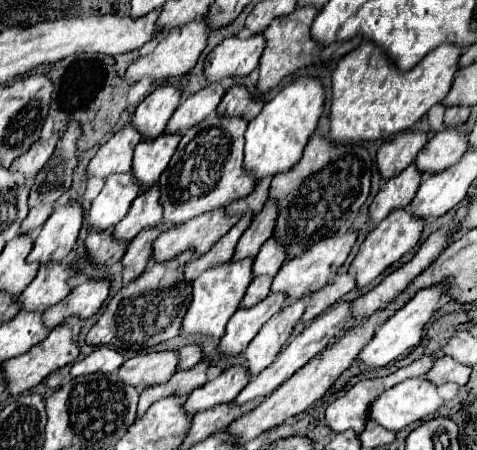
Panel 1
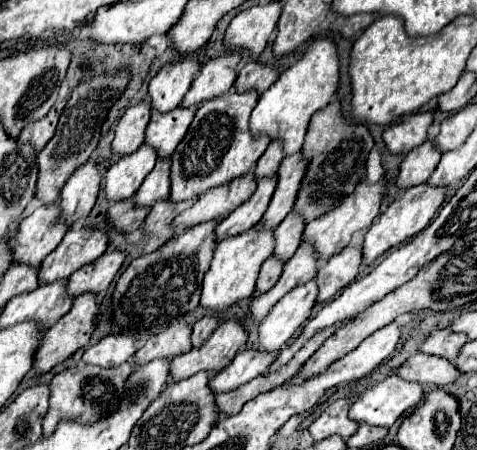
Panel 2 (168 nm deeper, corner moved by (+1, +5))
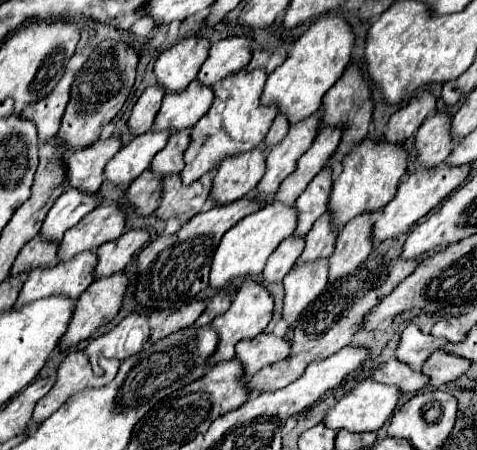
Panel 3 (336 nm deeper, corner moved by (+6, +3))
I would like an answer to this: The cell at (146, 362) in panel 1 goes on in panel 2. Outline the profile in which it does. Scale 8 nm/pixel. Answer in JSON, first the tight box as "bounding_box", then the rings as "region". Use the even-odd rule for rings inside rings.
{"bounding_box":[134,323,192,365],"region":[[[172,323],[170,327],[152,335],[146,341],[146,345],[136,351],[136,355],[134,355],[136,365],[144,365],[158,357],[174,359],[180,353],[186,353],[192,347],[190,333],[192,333],[192,327],[188,323]]]}

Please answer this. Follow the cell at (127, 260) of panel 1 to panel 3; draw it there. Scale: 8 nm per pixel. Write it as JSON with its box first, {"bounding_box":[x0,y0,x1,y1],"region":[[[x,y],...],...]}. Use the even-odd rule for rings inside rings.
{"bounding_box":[153,169,215,221],"region":[[[215,169],[209,171],[209,175],[203,175],[197,183],[191,183],[189,187],[181,185],[179,175],[163,177],[161,203],[153,215],[161,221],[167,221],[173,217],[191,217],[199,213],[205,199],[209,197],[213,175],[215,175]]]}

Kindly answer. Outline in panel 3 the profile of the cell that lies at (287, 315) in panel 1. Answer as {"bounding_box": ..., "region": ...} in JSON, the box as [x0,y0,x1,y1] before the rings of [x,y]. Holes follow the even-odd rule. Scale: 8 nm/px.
{"bounding_box":[281,259,327,325],"region":[[[319,259],[313,263],[307,263],[303,267],[291,269],[285,279],[285,297],[283,297],[283,311],[281,319],[287,325],[293,325],[301,311],[321,295],[321,291],[327,285],[327,259]]]}

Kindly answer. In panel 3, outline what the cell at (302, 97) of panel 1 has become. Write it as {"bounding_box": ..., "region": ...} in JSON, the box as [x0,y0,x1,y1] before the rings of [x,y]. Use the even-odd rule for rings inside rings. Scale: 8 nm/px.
{"bounding_box":[261,15,353,125],"region":[[[329,15],[317,19],[293,45],[291,53],[279,65],[265,83],[261,105],[265,107],[277,107],[277,115],[285,115],[289,125],[297,125],[305,121],[309,115],[313,115],[321,107],[323,95],[333,87],[333,83],[343,75],[345,67],[351,59],[353,49],[353,33],[351,27],[343,17]]]}

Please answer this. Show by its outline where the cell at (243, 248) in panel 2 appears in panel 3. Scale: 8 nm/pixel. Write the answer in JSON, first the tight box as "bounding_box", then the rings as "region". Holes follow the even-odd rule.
{"bounding_box":[209,203,297,291],"region":[[[267,203],[253,215],[247,215],[245,219],[241,219],[241,223],[237,223],[223,235],[213,255],[209,287],[215,291],[221,291],[221,289],[227,289],[229,283],[233,283],[235,279],[261,275],[267,257],[277,249],[277,245],[283,239],[287,239],[295,231],[295,225],[297,225],[295,207],[287,207],[281,203]]]}

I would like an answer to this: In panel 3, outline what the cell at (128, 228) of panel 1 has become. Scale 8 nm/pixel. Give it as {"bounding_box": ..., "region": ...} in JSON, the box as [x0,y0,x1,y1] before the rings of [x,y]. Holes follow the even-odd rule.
{"bounding_box":[149,129,189,175],"region":[[[187,129],[173,133],[165,145],[165,151],[159,151],[153,157],[153,163],[149,169],[157,175],[179,173],[183,167],[183,151],[187,149],[187,145],[189,145],[189,131]]]}

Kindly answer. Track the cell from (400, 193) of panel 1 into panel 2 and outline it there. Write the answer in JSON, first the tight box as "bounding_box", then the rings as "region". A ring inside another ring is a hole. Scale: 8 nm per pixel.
{"bounding_box":[398,139,442,189],"region":[[[426,139],[422,145],[414,147],[402,161],[400,165],[400,175],[398,175],[398,185],[402,189],[420,185],[428,181],[428,177],[434,173],[442,153],[436,149],[434,139]]]}

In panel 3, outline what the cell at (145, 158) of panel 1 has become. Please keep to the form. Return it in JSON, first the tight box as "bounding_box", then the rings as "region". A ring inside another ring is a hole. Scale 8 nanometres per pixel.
{"bounding_box":[153,81,213,131],"region":[[[191,81],[183,93],[167,93],[155,117],[153,131],[181,131],[193,127],[201,115],[211,107],[213,89]]]}

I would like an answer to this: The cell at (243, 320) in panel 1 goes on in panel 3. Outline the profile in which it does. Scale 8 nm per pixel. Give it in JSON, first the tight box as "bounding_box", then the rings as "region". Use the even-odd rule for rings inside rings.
{"bounding_box":[295,213,337,267],"region":[[[323,213],[315,221],[311,231],[305,235],[305,249],[303,249],[301,257],[295,261],[295,267],[305,265],[309,261],[317,261],[317,259],[327,259],[333,253],[335,237],[337,237],[337,233],[333,233],[333,229],[331,229],[329,215]]]}

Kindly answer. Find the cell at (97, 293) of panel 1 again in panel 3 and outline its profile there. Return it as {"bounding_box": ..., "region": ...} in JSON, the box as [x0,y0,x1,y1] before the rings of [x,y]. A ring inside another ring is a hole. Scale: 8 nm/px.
{"bounding_box":[95,229,149,279],"region":[[[137,229],[137,231],[127,231],[119,239],[101,245],[95,251],[97,255],[95,279],[123,271],[123,267],[133,259],[133,255],[147,243],[147,239],[149,239],[149,231]]]}

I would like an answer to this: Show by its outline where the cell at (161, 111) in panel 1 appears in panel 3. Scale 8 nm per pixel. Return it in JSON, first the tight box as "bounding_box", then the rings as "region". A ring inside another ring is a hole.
{"bounding_box":[155,37,209,93],"region":[[[189,37],[165,49],[155,61],[157,85],[167,93],[181,93],[195,79],[207,53],[209,41],[203,37]]]}

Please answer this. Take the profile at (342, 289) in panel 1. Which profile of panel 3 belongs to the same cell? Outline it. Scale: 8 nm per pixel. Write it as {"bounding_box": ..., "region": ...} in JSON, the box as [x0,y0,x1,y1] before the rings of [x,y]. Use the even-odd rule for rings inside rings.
{"bounding_box":[329,215,371,281],"region":[[[357,215],[355,219],[351,219],[337,235],[337,243],[335,249],[329,257],[329,281],[337,281],[341,277],[351,275],[371,253],[371,215]]]}

